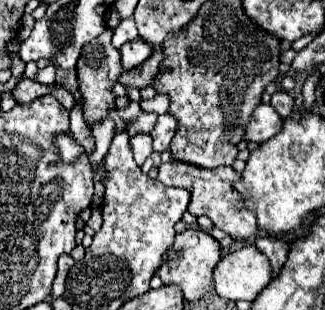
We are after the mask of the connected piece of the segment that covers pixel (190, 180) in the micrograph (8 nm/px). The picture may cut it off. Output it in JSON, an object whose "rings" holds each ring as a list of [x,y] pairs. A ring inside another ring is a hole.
{"rings":[[[168,160],[166,164],[160,166],[158,180],[162,184],[174,184],[174,186],[184,186],[192,192],[190,198],[190,214],[202,216],[206,214],[216,228],[224,230],[230,234],[234,240],[248,240],[252,236],[258,236],[258,226],[256,226],[256,216],[244,208],[244,202],[240,200],[240,194],[234,190],[234,182],[240,180],[240,174],[232,166],[220,166],[220,168],[196,168],[194,164],[180,164],[180,160]]]}

